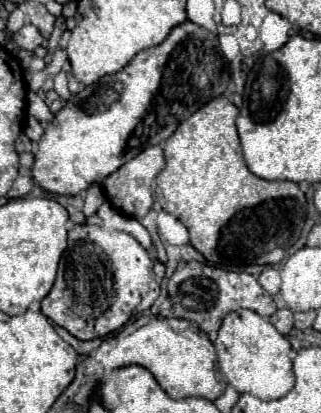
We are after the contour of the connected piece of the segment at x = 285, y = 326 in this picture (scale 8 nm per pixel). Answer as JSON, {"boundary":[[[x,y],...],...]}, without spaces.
{"boundary":[[[281,308],[281,310],[277,310],[277,312],[269,318],[269,322],[271,322],[281,334],[289,334],[291,328],[293,328],[293,310],[291,310],[291,308]]]}

